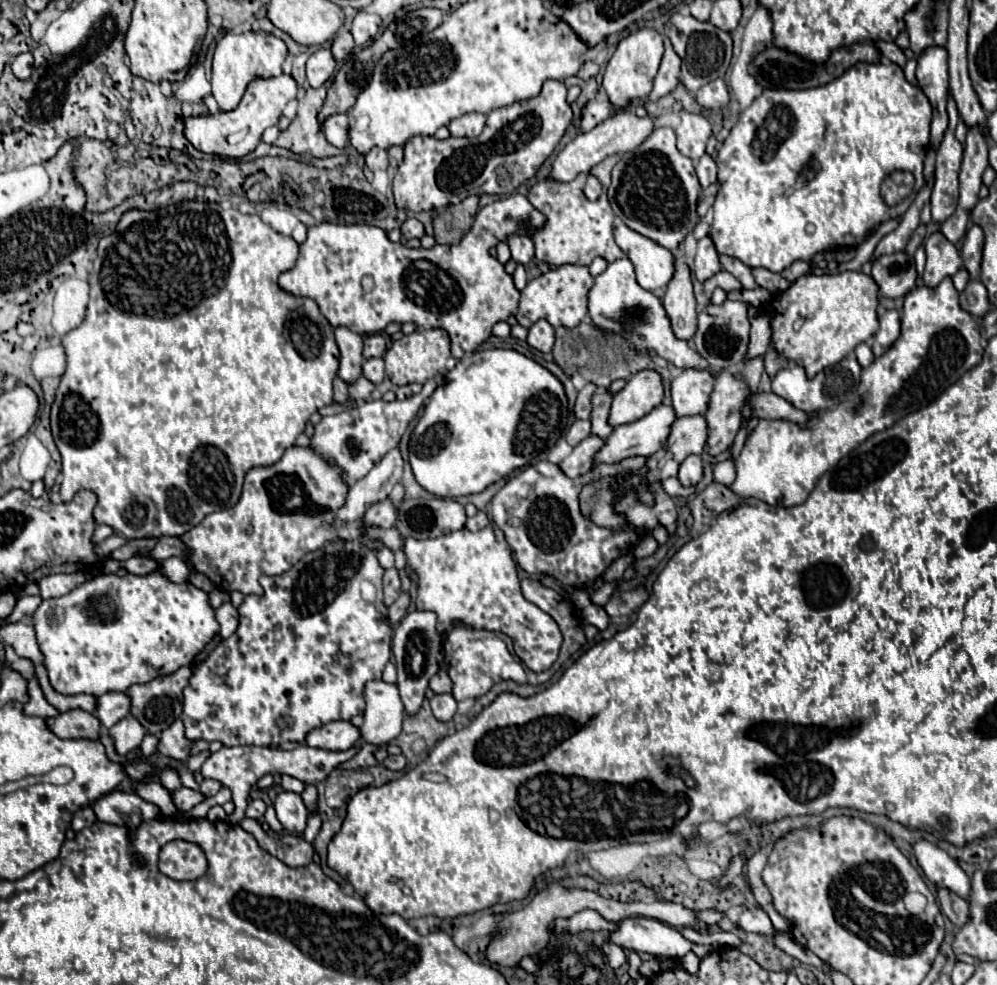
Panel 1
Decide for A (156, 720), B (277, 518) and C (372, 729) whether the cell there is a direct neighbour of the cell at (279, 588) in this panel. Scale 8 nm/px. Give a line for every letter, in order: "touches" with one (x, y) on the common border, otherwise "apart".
A: touches (185, 689)
B: touches (294, 564)
C: touches (363, 690)

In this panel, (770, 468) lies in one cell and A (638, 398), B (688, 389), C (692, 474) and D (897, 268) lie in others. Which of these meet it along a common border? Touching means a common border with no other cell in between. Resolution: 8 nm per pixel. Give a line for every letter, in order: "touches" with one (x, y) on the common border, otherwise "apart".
A: apart
B: apart
C: apart
D: touches (908, 292)

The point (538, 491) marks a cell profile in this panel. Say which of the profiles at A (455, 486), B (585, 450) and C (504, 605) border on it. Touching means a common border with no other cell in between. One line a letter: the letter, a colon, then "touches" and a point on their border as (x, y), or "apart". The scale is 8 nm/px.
A: touches (523, 467)
B: touches (569, 476)
C: touches (506, 541)

